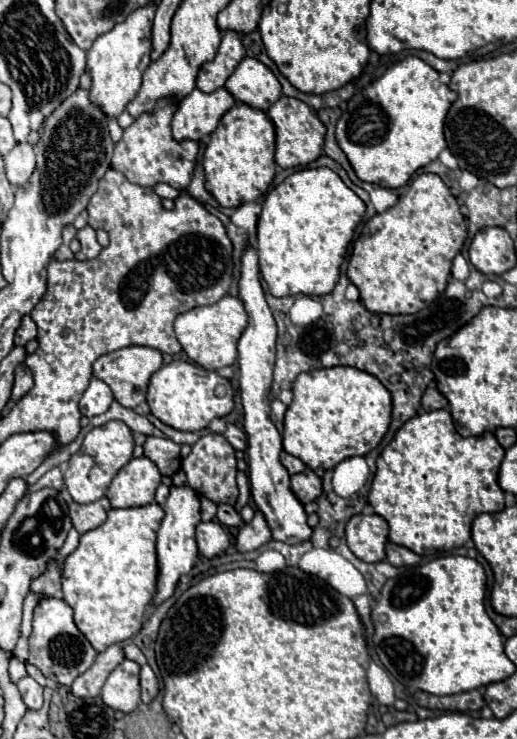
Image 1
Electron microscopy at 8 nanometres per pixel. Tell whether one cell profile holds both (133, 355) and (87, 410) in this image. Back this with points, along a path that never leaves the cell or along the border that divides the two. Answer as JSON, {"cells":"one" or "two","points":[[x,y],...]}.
{"cells":"two","points":[[93,377],[98,378],[98,380],[102,380],[102,382],[105,382],[110,387],[110,390],[114,395],[115,401]]}

